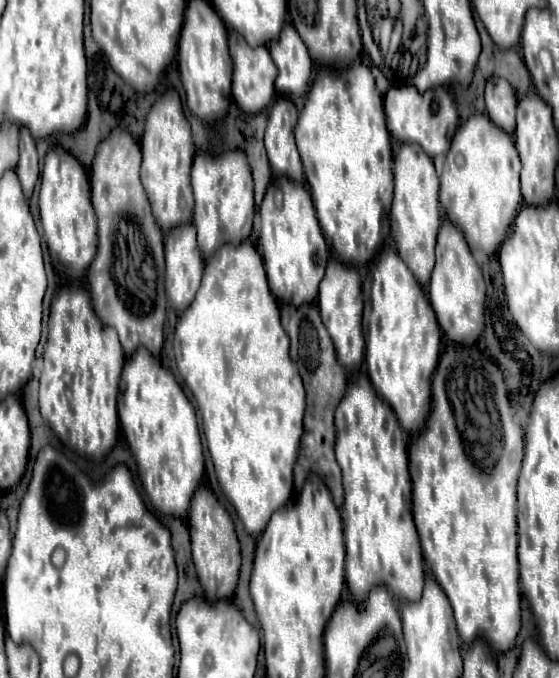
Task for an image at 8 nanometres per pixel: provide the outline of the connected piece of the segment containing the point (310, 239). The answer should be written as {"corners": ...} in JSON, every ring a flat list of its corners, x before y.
{"corners":[[274,179,262,201,260,217,260,251,272,295,280,303,294,307,300,307,300,303,312,303,318,295,318,287,324,279,326,263,332,257,332,251,318,225,310,191,288,179]]}

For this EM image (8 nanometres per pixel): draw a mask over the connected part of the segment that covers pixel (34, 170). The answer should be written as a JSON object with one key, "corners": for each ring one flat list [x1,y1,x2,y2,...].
{"corners":[[20,127,20,161,16,173,22,183,22,193,28,201,38,181,38,153,36,153,36,143,26,127]]}

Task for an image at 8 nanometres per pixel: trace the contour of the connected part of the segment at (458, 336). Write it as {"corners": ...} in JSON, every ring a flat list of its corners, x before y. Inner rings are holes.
{"corners":[[444,221,438,233,436,265,432,269,432,279,428,285,428,299,432,309,436,311,436,321,440,323,440,329,444,331,444,337,450,343,464,347,464,343,476,343,482,337,484,297,486,297,486,289,484,289,482,271,474,261,462,231,450,221]]}

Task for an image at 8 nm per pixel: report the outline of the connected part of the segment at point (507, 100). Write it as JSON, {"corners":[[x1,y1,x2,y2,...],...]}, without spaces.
{"corners":[[490,79,486,83,486,109,488,117,496,127,506,131,508,135,514,135,516,131,516,95,514,89,506,79]]}

